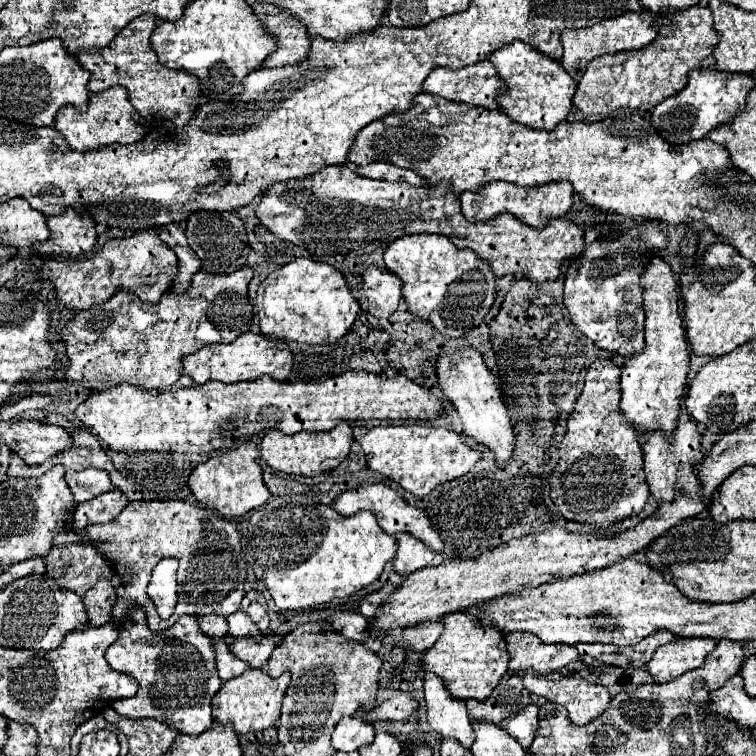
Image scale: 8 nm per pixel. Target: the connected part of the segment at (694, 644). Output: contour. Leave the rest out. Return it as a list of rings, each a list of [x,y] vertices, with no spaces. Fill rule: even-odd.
[[[676,638],[676,644],[660,646],[648,662],[648,672],[656,684],[666,684],[688,670],[704,664],[704,658],[716,648],[712,638]]]

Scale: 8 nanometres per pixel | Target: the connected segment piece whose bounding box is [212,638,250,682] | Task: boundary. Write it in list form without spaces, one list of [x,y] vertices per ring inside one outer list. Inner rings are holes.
[[[214,638],[214,648],[216,648],[216,666],[218,666],[218,676],[222,682],[232,680],[234,676],[240,676],[246,672],[250,666],[236,656],[230,654],[228,650],[228,638]]]

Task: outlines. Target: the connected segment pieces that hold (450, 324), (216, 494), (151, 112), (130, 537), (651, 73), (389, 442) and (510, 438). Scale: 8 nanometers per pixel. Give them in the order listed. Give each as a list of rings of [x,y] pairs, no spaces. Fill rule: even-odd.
[[[402,236],[386,248],[384,262],[392,274],[400,276],[408,310],[450,338],[462,338],[472,328],[480,326],[494,302],[496,276],[492,274],[490,264],[472,250],[458,250],[446,236]]]
[[[244,442],[236,450],[222,452],[210,460],[198,464],[188,478],[188,488],[192,490],[192,494],[198,502],[218,510],[220,516],[224,516],[224,518],[242,516],[242,514],[262,506],[270,496],[270,492],[262,480],[262,468],[258,464],[258,450],[256,450],[254,442]]]
[[[142,14],[122,28],[114,40],[100,50],[82,50],[76,58],[84,68],[92,72],[88,82],[90,92],[102,92],[112,86],[124,86],[130,92],[130,102],[138,114],[146,120],[160,120],[168,128],[186,126],[194,114],[194,106],[200,100],[200,84],[196,76],[182,70],[170,70],[158,64],[158,56],[152,50],[150,36],[156,28],[156,16]]]
[[[140,500],[130,502],[114,522],[92,524],[86,532],[98,544],[98,552],[110,562],[126,588],[128,600],[118,600],[112,610],[116,618],[126,616],[136,604],[148,614],[150,630],[158,632],[170,628],[182,614],[230,616],[240,610],[246,580],[240,534],[234,522],[216,516],[212,510],[178,500]],[[162,558],[176,558],[180,562],[180,600],[168,620],[156,614],[154,602],[146,596],[150,574]]]
[[[692,6],[684,12],[676,12],[670,16],[668,24],[660,28],[656,40],[642,50],[630,50],[630,52],[618,52],[618,54],[604,54],[598,60],[592,60],[578,82],[578,94],[574,96],[574,106],[586,114],[608,114],[612,110],[632,108],[632,110],[652,110],[662,100],[670,98],[672,94],[678,94],[686,86],[686,76],[694,68],[710,68],[714,66],[714,54],[712,50],[718,44],[718,32],[714,32],[714,20],[708,6]]]
[[[376,426],[360,440],[360,446],[368,470],[380,472],[420,498],[430,494],[438,484],[464,476],[482,458],[480,452],[470,450],[456,432],[428,426]]]
[[[466,346],[460,352],[442,354],[438,358],[436,372],[446,400],[454,404],[464,422],[464,434],[474,438],[478,444],[488,446],[496,454],[496,464],[504,466],[512,458],[516,436],[512,432],[512,420],[508,416],[508,410],[502,402],[500,386],[496,384],[494,374],[486,368],[480,352]]]

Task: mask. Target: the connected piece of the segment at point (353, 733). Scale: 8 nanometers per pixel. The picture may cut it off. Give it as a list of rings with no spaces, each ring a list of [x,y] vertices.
[[[346,716],[340,720],[332,734],[332,746],[340,752],[354,752],[366,744],[372,744],[376,730],[372,724],[364,724],[358,716]]]

